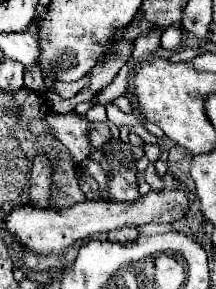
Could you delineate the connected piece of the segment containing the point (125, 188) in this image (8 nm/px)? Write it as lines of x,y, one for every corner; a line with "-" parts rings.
110,138
104,148
92,148
90,160
98,162
108,176
108,200
114,202
136,202
138,192
138,172
136,158
126,142
120,138

